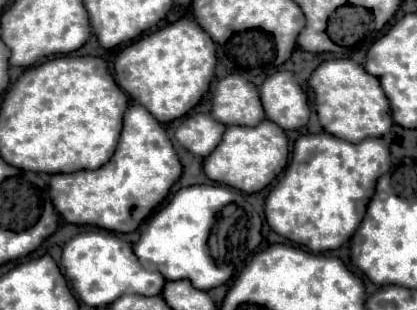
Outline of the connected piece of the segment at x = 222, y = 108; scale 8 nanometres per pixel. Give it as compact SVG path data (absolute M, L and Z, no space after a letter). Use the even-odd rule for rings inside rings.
M232 73L224 79L220 79L214 89L212 115L220 117L220 121L224 121L224 125L258 125L260 121L264 121L264 109L260 103L258 89L238 73Z

